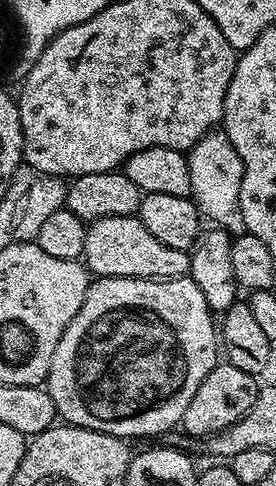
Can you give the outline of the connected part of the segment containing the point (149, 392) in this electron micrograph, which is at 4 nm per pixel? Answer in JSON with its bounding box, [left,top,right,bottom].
[44,275,220,438]

